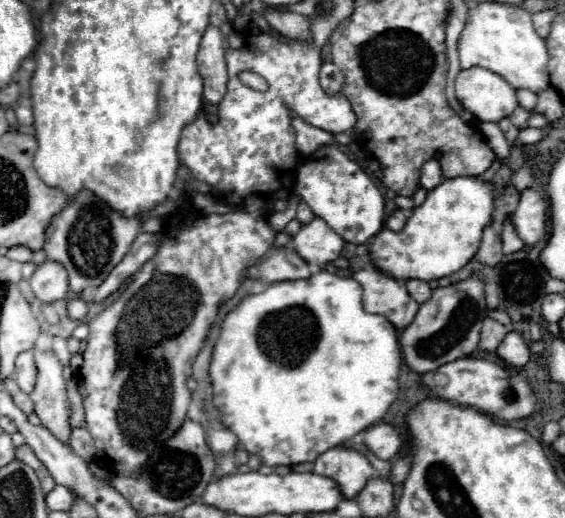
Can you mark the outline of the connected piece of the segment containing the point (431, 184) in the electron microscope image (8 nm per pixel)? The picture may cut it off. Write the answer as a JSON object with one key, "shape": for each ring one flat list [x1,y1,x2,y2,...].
{"shape":[[432,158,432,160,424,162,424,166,422,166,422,176,420,176,420,184,422,184,426,190,432,190,432,188,436,188,440,182,442,182,442,172,440,172,438,160]]}

